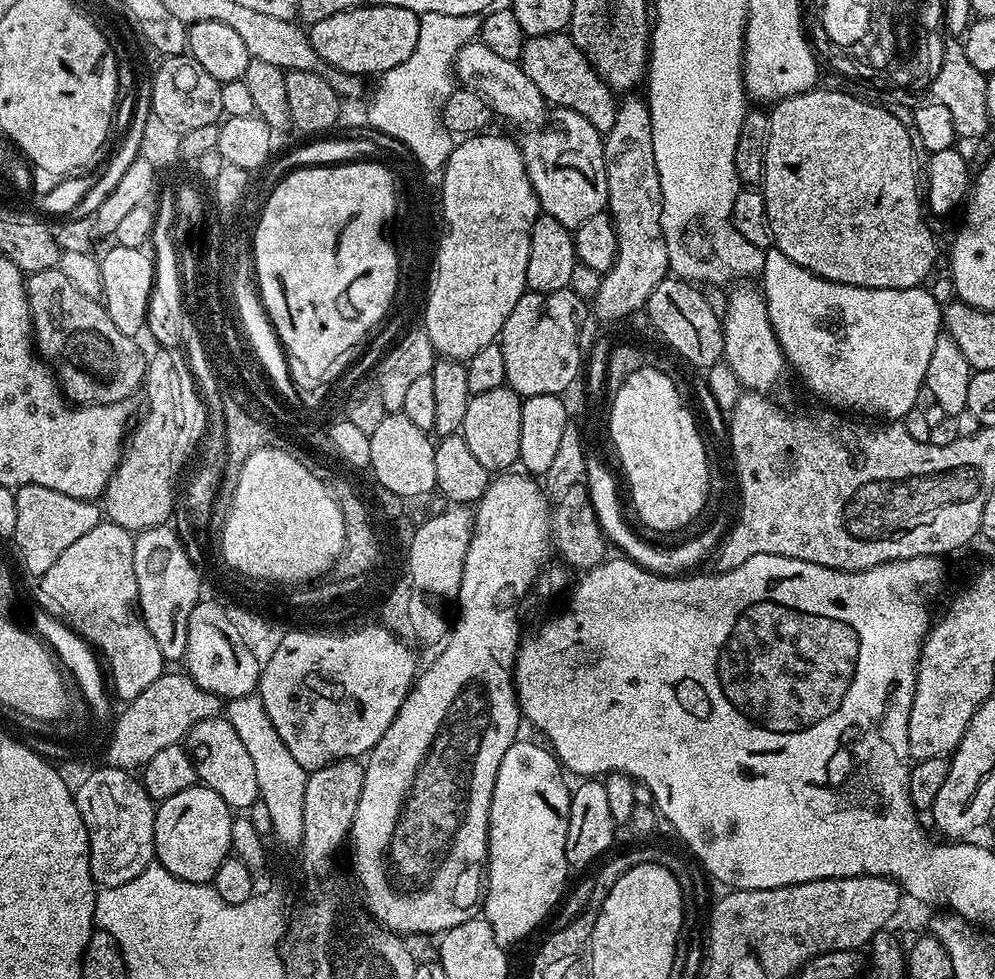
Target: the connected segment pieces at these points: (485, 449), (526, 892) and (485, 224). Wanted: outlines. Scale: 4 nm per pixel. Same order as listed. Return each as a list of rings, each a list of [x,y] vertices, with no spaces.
[[[502,387],[486,390],[486,394],[468,397],[466,418],[462,418],[459,435],[464,437],[466,446],[474,458],[486,466],[490,474],[500,474],[511,469],[520,459],[522,439],[522,398],[513,388]]]
[[[518,738],[506,750],[502,766],[498,766],[498,778],[494,782],[494,794],[490,798],[488,815],[488,858],[486,861],[486,887],[482,892],[483,919],[487,920],[494,938],[505,946],[524,940],[548,915],[564,892],[570,869],[566,862],[566,830],[570,818],[572,794],[570,784],[564,781],[565,769],[555,752],[543,743]]]
[[[469,135],[467,138],[461,139],[453,147],[450,158],[446,161],[442,169],[444,181],[440,184],[440,190],[438,189],[438,199],[443,209],[442,224],[444,229],[446,227],[448,229],[442,232],[438,240],[438,247],[434,252],[434,272],[436,270],[436,277],[433,278],[432,289],[428,292],[428,305],[426,302],[422,308],[422,317],[424,316],[422,327],[426,335],[430,338],[437,357],[446,360],[467,362],[470,358],[474,358],[474,354],[478,354],[478,350],[482,350],[482,346],[490,346],[491,344],[497,343],[506,318],[510,318],[510,310],[514,310],[514,306],[518,306],[518,298],[524,296],[528,287],[528,283],[526,282],[526,262],[530,262],[530,234],[532,233],[532,227],[534,226],[536,217],[541,215],[540,203],[530,186],[530,178],[526,174],[526,166],[520,153],[520,144],[517,141],[512,141],[508,136],[488,135]]]

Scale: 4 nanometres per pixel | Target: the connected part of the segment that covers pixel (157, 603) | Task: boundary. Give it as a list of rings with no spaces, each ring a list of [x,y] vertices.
[[[169,525],[144,529],[134,538],[134,574],[135,580],[138,582],[139,594],[137,605],[147,629],[150,630],[154,642],[158,645],[158,650],[168,662],[178,659],[181,661],[187,655],[189,616],[192,612],[192,605],[197,603],[194,600],[196,581],[202,577],[197,565],[189,560],[187,545],[180,539],[182,538],[179,537],[177,531]]]

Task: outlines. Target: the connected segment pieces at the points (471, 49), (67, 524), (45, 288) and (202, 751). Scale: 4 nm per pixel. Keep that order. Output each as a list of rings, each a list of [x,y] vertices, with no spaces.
[[[479,40],[469,41],[456,55],[454,76],[461,87],[474,90],[492,107],[493,113],[521,124],[524,130],[535,130],[545,123],[548,103],[538,86],[514,60],[501,58]]]
[[[22,486],[15,489],[18,506],[18,522],[14,522],[11,543],[16,543],[16,556],[20,564],[38,578],[58,562],[58,558],[72,543],[78,542],[82,534],[94,530],[102,523],[102,508],[99,503],[82,498],[70,498],[59,490],[49,490],[46,486]]]
[[[59,267],[31,273],[31,275],[27,277],[26,287],[28,290],[28,313],[32,315],[32,331],[34,333],[35,347],[38,349],[39,355],[54,369],[55,375],[58,377],[58,383],[69,401],[75,402],[77,405],[117,404],[118,402],[133,397],[135,390],[137,393],[137,390],[144,382],[144,373],[146,371],[145,353],[140,353],[140,348],[136,345],[137,341],[133,339],[133,337],[122,334],[122,330],[118,330],[118,326],[114,326],[114,322],[110,322],[110,314],[105,310],[100,300],[94,300],[82,294],[82,292],[78,290],[78,287],[74,286],[70,278],[60,272]]]
[[[211,716],[209,720],[200,720],[189,729],[186,747],[197,781],[203,787],[214,790],[214,794],[222,797],[229,808],[247,810],[255,800],[259,800],[258,770],[254,770],[254,761],[246,746],[242,746],[242,738],[238,738],[238,733],[228,719]]]

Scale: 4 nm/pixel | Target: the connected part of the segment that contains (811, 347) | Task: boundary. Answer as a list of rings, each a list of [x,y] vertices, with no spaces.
[[[775,250],[765,251],[763,280],[768,317],[784,359],[796,367],[801,382],[814,395],[821,396],[828,403],[825,405],[844,414],[859,414],[884,422],[903,421],[917,407],[916,399],[925,391],[926,366],[930,366],[934,342],[942,334],[942,304],[927,292],[927,287],[863,288],[839,284],[814,275]]]

